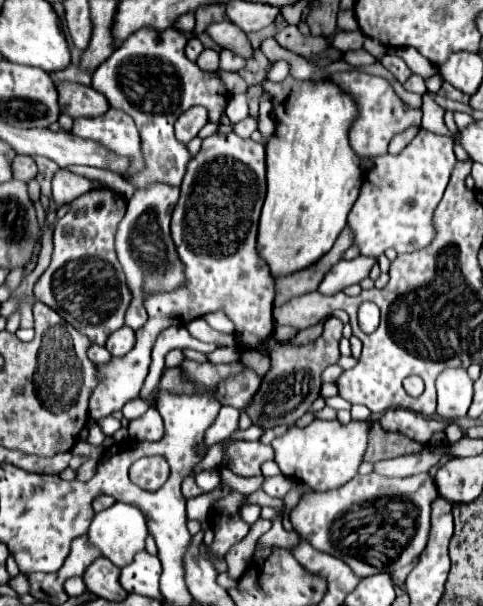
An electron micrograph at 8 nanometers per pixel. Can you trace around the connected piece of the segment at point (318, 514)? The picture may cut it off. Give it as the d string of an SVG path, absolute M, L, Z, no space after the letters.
M373 472L367 476L355 476L345 484L345 488L305 494L291 512L291 522L295 532L301 538L309 540L313 548L341 558L357 576L365 578L379 572L395 572L397 568L411 564L423 552L429 536L431 502L437 496L437 486L429 474L417 474L409 478L385 478Z

